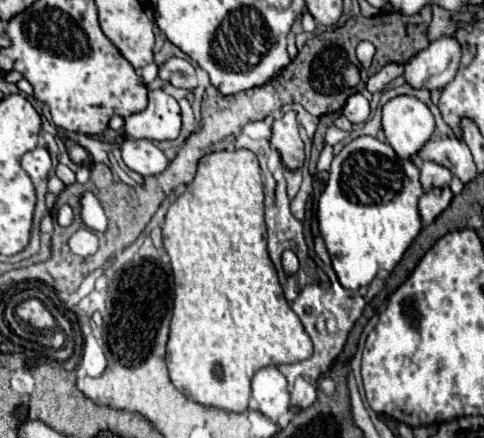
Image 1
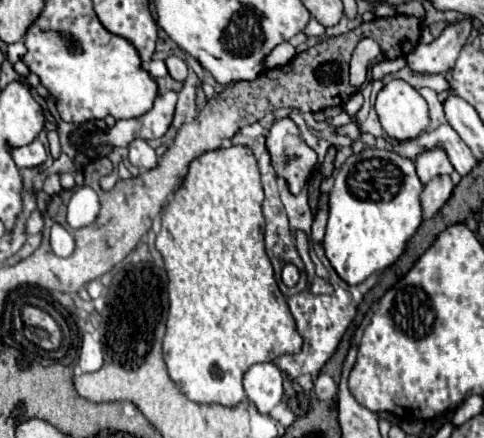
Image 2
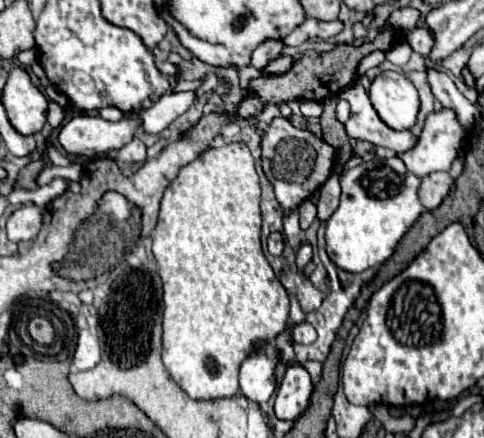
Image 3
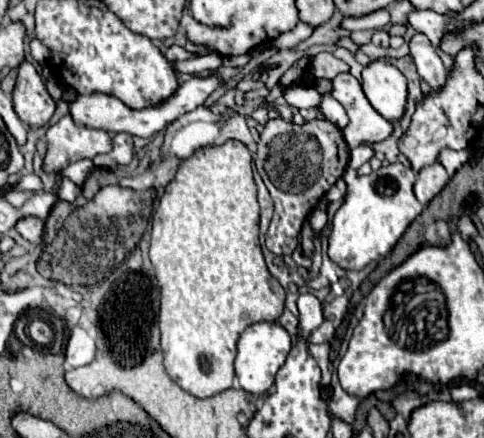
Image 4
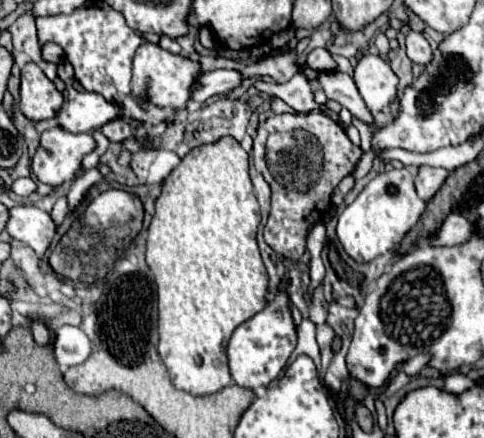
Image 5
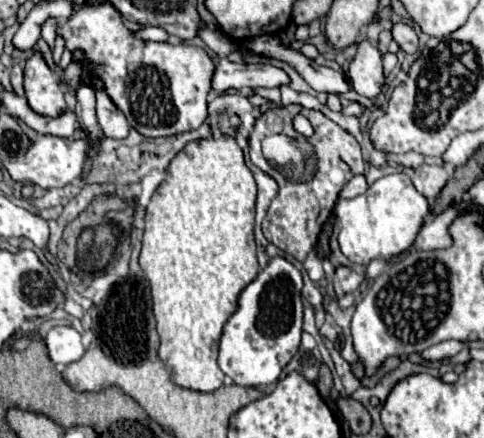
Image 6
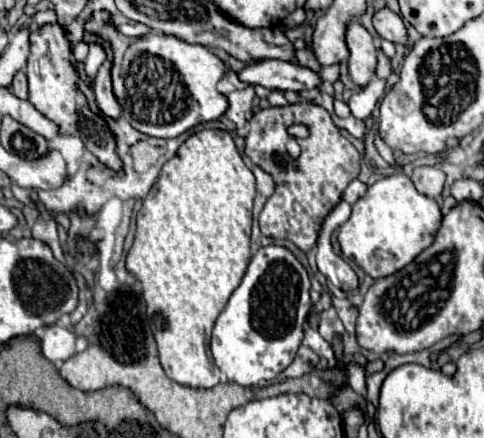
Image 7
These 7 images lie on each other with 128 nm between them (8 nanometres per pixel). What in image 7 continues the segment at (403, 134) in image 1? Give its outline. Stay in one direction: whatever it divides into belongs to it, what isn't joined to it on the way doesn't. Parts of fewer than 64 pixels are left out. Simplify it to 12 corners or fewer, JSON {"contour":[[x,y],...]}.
{"contour":[[360,22],[346,28],[350,78],[366,86],[376,68],[374,38]]}

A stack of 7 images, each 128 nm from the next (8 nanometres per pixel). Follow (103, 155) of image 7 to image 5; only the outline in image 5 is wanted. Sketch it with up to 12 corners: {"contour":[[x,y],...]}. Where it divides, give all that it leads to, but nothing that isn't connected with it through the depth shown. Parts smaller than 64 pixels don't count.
{"contour":[[28,62],[22,68],[20,110],[50,120],[62,92]]}

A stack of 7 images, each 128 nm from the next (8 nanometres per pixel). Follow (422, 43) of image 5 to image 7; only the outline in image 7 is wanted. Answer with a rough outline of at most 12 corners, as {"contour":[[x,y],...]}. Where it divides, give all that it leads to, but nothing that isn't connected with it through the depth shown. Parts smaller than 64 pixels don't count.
{"contour":[[390,8],[376,10],[378,36],[406,44],[404,22]]}

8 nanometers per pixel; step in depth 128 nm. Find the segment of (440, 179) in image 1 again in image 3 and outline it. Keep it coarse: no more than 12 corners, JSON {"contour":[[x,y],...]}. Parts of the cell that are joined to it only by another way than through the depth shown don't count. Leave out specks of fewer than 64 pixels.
{"contour":[[450,108],[426,116],[402,162],[416,176],[450,170],[468,130]]}

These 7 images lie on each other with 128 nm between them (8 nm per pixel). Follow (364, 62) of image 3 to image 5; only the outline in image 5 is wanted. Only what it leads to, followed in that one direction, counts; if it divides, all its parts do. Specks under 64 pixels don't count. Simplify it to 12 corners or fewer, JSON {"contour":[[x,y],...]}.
{"contour":[[316,48],[308,54],[306,64],[316,72],[336,70],[326,48]]}

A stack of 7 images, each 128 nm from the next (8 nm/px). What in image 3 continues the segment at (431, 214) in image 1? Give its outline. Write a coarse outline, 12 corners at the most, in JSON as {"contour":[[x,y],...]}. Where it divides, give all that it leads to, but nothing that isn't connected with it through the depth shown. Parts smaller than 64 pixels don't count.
{"contour":[[448,172],[424,176],[418,190],[422,206],[434,210],[450,192]]}

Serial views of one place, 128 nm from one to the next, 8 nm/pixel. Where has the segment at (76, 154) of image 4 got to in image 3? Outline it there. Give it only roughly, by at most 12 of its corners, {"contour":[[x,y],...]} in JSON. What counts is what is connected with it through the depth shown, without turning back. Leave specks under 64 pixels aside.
{"contour":[[74,116],[60,128],[68,154],[104,156],[122,148],[138,120]]}

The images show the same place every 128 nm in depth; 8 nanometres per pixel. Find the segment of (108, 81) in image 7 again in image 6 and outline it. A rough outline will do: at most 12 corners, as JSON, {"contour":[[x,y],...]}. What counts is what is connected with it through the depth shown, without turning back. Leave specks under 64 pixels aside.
{"contour":[[104,88],[96,90],[96,116],[106,136],[128,136],[130,124]]}

